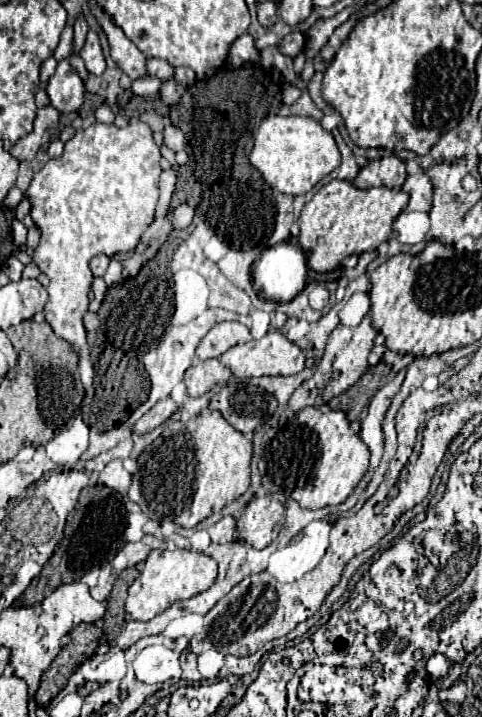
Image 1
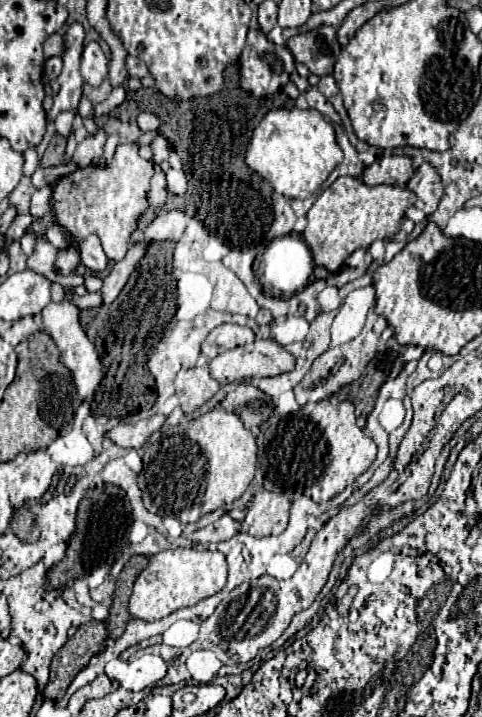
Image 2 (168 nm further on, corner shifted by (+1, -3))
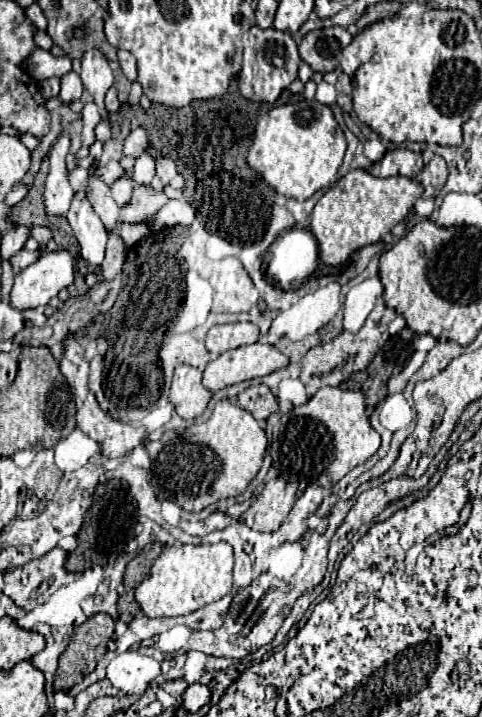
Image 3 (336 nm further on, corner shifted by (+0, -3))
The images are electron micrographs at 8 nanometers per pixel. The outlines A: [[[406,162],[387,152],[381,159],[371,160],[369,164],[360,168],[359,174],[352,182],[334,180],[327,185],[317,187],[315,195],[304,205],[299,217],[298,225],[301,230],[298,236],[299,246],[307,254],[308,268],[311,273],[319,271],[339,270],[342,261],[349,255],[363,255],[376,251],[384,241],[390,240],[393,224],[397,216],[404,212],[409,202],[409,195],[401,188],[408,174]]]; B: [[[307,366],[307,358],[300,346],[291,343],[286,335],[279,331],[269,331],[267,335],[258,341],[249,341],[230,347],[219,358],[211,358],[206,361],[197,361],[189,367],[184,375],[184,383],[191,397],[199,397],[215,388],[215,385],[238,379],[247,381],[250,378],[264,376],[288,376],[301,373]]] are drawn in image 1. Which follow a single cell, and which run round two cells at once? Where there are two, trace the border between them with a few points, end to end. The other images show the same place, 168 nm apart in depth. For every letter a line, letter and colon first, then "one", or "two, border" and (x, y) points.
A: two, border (352, 182), (355, 186), (362, 189), (378, 186), (399, 188)
B: two, border (217, 358), (231, 371), (233, 378)

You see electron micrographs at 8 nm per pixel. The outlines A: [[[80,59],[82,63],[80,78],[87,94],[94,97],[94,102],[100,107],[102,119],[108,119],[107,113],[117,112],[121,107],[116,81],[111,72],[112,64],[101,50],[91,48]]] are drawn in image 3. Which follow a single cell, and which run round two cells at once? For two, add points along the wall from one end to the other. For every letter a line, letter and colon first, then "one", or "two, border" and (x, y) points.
A: two, border (115, 84), (103, 96), (103, 106), (106, 113)

